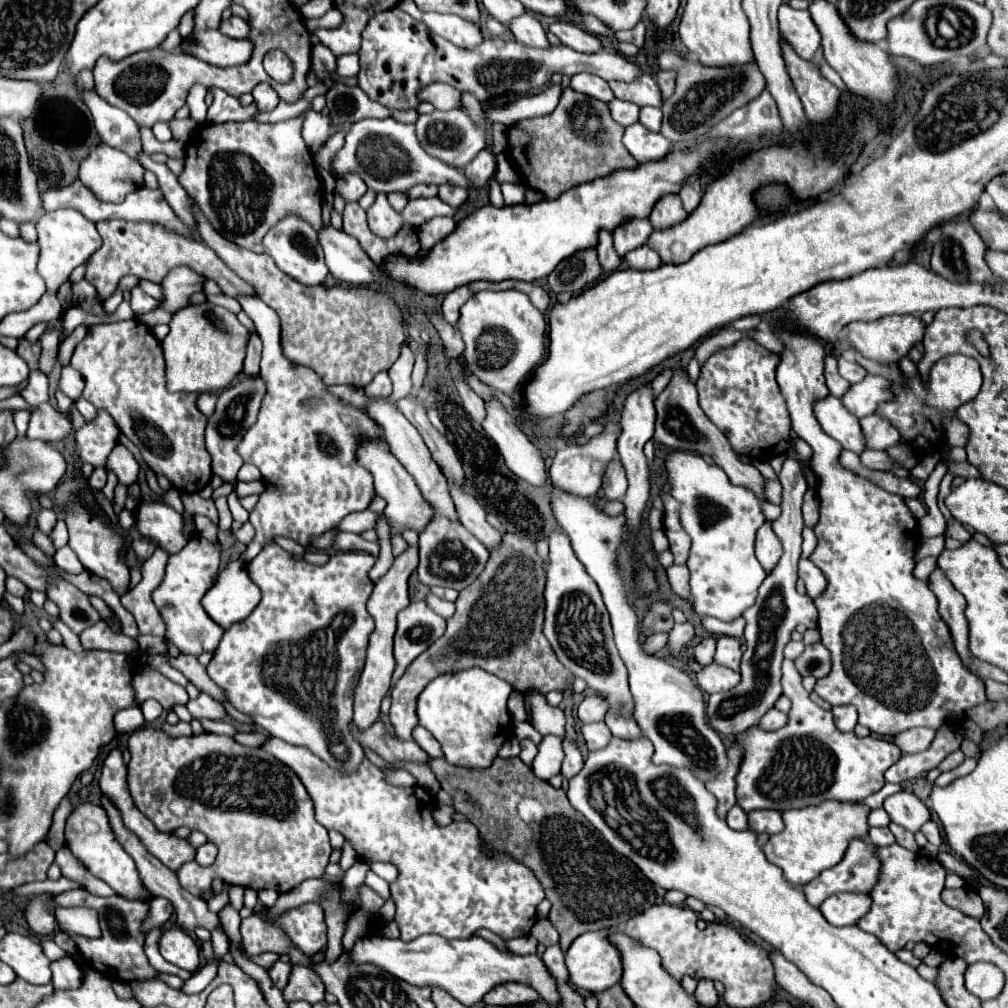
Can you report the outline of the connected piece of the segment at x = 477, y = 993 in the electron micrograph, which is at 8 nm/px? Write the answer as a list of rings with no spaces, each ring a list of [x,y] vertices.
[[[366,935],[354,943],[354,947],[348,951],[350,963],[362,965],[372,963],[386,973],[392,973],[394,977],[400,977],[402,981],[408,981],[410,985],[430,985],[440,987],[448,991],[454,999],[458,999],[462,1005],[470,1007],[472,1003],[482,1001],[482,997],[498,983],[504,981],[522,981],[532,985],[548,1003],[558,1003],[558,991],[556,991],[556,979],[548,973],[546,965],[538,955],[514,955],[498,951],[492,943],[488,943],[482,937],[470,937],[470,939],[444,939],[440,935],[424,935],[416,941],[400,941],[400,939],[388,939],[378,935]]]

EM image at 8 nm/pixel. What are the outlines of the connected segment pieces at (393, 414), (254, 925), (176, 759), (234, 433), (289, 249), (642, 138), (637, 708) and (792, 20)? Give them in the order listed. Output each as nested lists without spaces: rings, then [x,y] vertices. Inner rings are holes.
[[[372,399],[370,405],[366,405],[370,417],[384,429],[384,439],[388,441],[392,453],[396,455],[396,459],[404,465],[404,469],[414,477],[420,493],[424,493],[426,501],[432,501],[432,509],[436,509],[436,515],[448,517],[450,521],[458,521],[456,519],[456,509],[454,509],[454,501],[446,483],[446,477],[442,475],[440,467],[432,461],[428,447],[424,445],[420,433],[416,429],[412,429],[410,421],[406,421],[406,417],[396,409],[396,405],[388,403],[388,399]]]
[[[250,915],[250,917],[242,919],[240,935],[242,935],[242,943],[244,943],[244,949],[248,955],[260,955],[264,951],[274,951],[274,953],[288,953],[290,959],[298,965],[312,963],[312,959],[308,955],[304,955],[300,949],[292,947],[292,943],[280,929],[266,925],[258,915]]]
[[[142,727],[138,729],[136,733],[130,735],[128,739],[128,749],[132,753],[132,759],[128,763],[128,785],[130,785],[130,793],[132,793],[132,799],[136,803],[136,807],[164,833],[172,833],[174,829],[178,827],[190,827],[194,831],[200,831],[208,837],[210,843],[214,843],[218,847],[218,855],[216,855],[216,861],[210,865],[210,867],[202,867],[195,860],[183,864],[179,870],[176,871],[176,877],[180,881],[180,885],[192,893],[194,897],[200,897],[204,899],[202,895],[204,893],[210,893],[212,889],[212,881],[214,879],[220,879],[222,883],[228,883],[228,885],[240,885],[240,887],[250,887],[250,889],[272,889],[272,891],[278,891],[278,893],[288,893],[290,889],[294,889],[296,885],[300,885],[304,879],[312,879],[312,877],[322,877],[324,875],[324,869],[328,865],[328,859],[330,859],[330,853],[332,853],[332,847],[330,847],[330,841],[328,841],[328,831],[314,819],[314,805],[312,805],[312,799],[308,797],[308,791],[304,789],[304,785],[298,781],[296,773],[292,773],[292,769],[288,769],[288,765],[276,761],[276,757],[272,757],[270,753],[266,753],[264,749],[252,749],[252,747],[244,747],[240,745],[236,739],[228,737],[228,735],[216,735],[216,733],[202,733],[202,735],[190,735],[190,737],[168,737],[166,733],[162,733],[160,729],[148,729],[148,727]],[[170,801],[182,801],[186,809],[186,815],[184,817],[176,817],[172,811],[170,811]]]
[[[260,375],[256,377],[242,377],[238,383],[230,385],[220,393],[216,411],[212,417],[208,417],[206,427],[206,449],[212,457],[212,473],[218,475],[222,481],[236,481],[236,473],[242,467],[242,457],[236,453],[236,445],[240,443],[240,437],[256,423],[258,409],[262,405],[262,399],[266,395],[266,385]]]
[[[286,215],[282,217],[264,237],[262,241],[264,251],[274,259],[274,263],[290,277],[294,277],[296,281],[304,283],[304,285],[320,285],[324,283],[326,275],[328,275],[328,267],[324,263],[324,253],[320,249],[316,231],[312,227],[308,227],[308,223],[302,217],[296,215]]]
[[[636,123],[626,127],[624,145],[638,163],[648,163],[648,161],[658,161],[666,157],[672,143],[664,135],[652,133],[640,123]]]
[[[554,491],[552,511],[564,529],[564,533],[572,541],[572,549],[576,557],[586,567],[588,575],[600,587],[604,603],[608,607],[616,647],[620,657],[624,659],[630,673],[630,691],[634,695],[634,717],[640,725],[644,737],[648,737],[654,745],[652,761],[656,765],[676,765],[690,769],[700,781],[708,783],[712,777],[718,777],[728,765],[726,745],[720,735],[708,725],[706,719],[706,703],[698,685],[686,675],[682,669],[658,659],[654,655],[646,655],[640,647],[640,627],[638,617],[630,605],[630,565],[618,559],[622,547],[622,523],[624,517],[608,517],[598,511],[588,499],[572,497],[564,491]]]
[[[782,5],[778,11],[778,21],[780,21],[780,35],[794,47],[794,51],[802,59],[812,61],[816,51],[822,47],[822,37],[810,13],[792,9],[790,5]]]

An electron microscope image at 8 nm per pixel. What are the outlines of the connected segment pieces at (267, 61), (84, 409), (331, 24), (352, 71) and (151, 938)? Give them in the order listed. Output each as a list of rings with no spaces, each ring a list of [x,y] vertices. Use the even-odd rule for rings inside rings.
[[[279,49],[266,54],[263,60],[265,71],[276,81],[290,81],[293,76],[293,65],[290,59]]]
[[[78,397],[78,399],[76,399],[76,409],[84,415],[86,421],[92,421],[92,419],[96,417],[96,411],[98,411],[98,409],[96,409],[90,401],[86,401],[84,397]]]
[[[330,9],[324,17],[320,19],[308,19],[308,31],[312,31],[314,27],[324,27],[324,29],[334,29],[336,25],[340,25],[340,21],[344,21],[344,17],[340,17],[340,13],[336,9]]]
[[[340,55],[338,57],[338,75],[354,77],[358,73],[358,57],[356,55]]]
[[[155,927],[145,937],[144,951],[149,963],[160,973],[176,975],[186,981],[192,976],[192,973],[169,964],[160,954],[158,942],[162,932],[162,928]]]

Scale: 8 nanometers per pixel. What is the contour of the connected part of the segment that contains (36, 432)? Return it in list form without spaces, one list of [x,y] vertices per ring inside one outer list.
[[[42,403],[34,409],[30,425],[26,431],[28,439],[40,439],[46,443],[56,443],[72,433],[72,421],[68,413],[58,411],[52,403]]]

